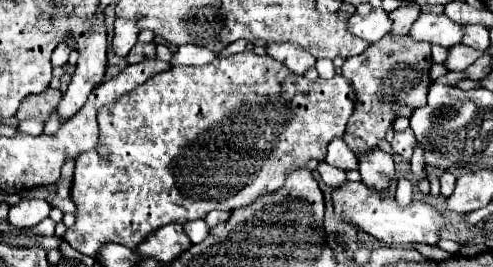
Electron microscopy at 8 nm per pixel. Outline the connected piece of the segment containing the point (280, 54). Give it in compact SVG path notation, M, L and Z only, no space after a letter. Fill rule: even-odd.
M267 44L267 54L285 64L293 74L303 76L307 68L315 66L315 58L297 44Z

